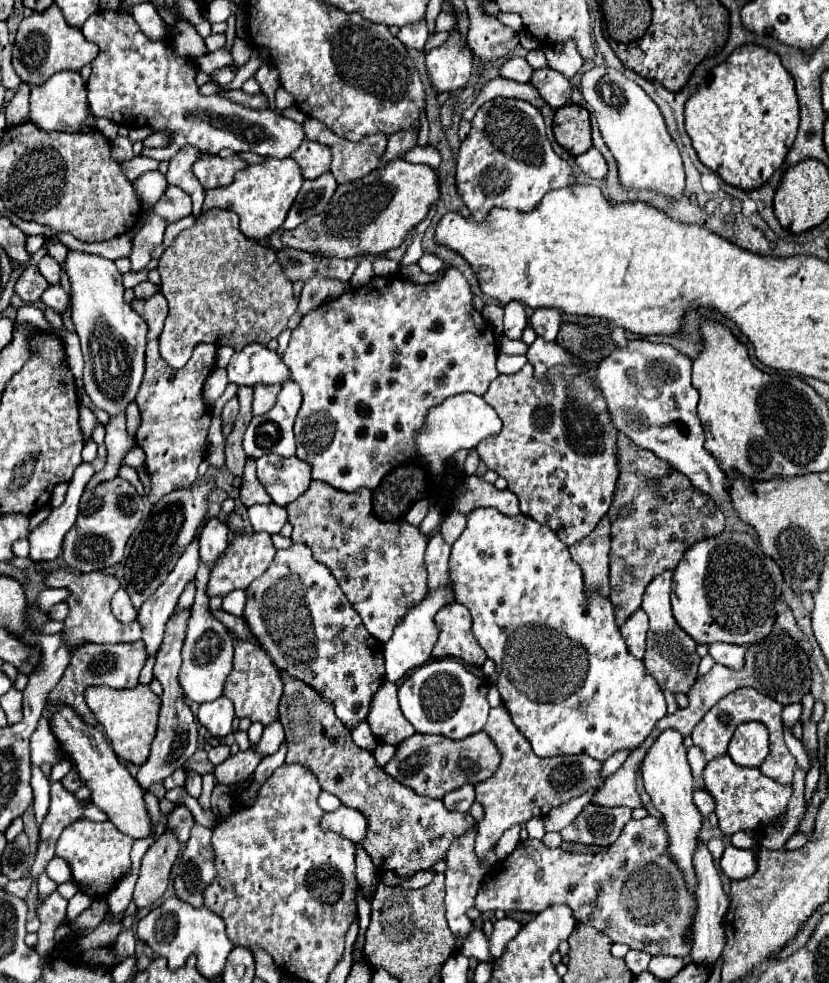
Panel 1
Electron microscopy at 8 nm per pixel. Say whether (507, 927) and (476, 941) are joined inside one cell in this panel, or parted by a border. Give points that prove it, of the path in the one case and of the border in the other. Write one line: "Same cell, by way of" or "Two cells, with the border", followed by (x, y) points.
Two cells, with the border (489, 937), (488, 950), (495, 959)

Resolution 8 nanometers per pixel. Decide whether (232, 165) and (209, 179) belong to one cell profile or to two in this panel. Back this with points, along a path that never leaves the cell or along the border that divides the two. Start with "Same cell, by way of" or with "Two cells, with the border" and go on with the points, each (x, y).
Same cell, by way of (211, 174)

